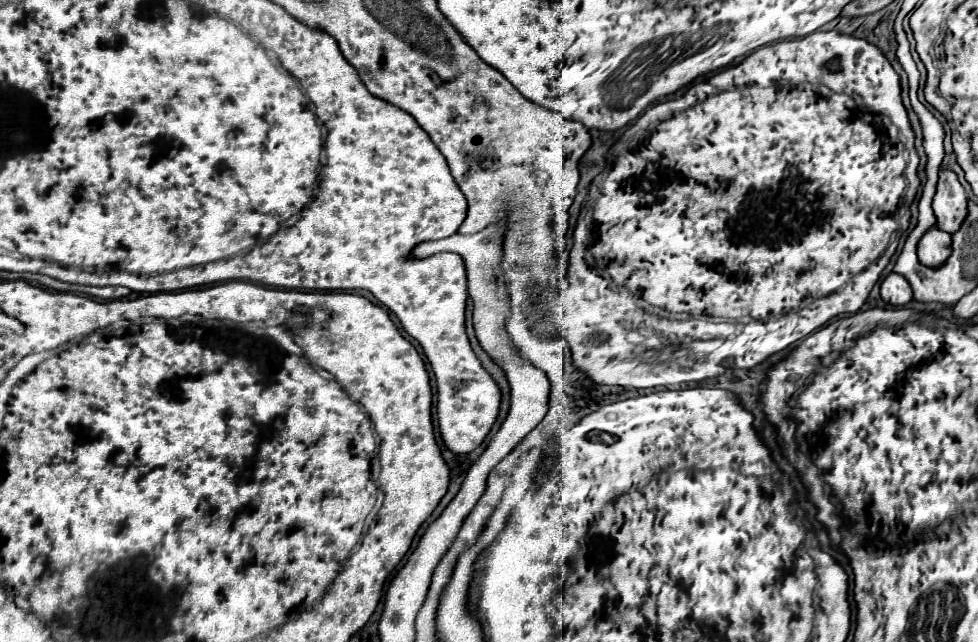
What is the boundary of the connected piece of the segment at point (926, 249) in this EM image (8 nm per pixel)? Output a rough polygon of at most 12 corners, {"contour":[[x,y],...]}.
{"contour":[[936,225],[918,243],[918,259],[940,267],[952,239]]}

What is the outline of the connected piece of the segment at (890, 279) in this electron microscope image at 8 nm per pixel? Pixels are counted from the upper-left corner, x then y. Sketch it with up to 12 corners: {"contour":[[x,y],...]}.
{"contour":[[890,273],[880,285],[882,299],[902,307],[912,299],[910,283]]}

